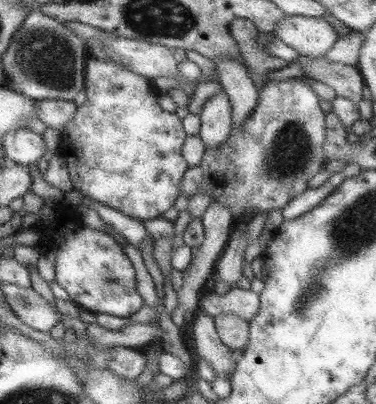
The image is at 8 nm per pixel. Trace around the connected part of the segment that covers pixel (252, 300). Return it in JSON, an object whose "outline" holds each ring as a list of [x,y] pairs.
{"outline":[[[232,288],[230,294],[217,296],[215,293],[209,295],[199,294],[199,308],[204,309],[214,317],[219,314],[235,314],[251,321],[260,311],[261,301],[258,293],[251,290]]]}

